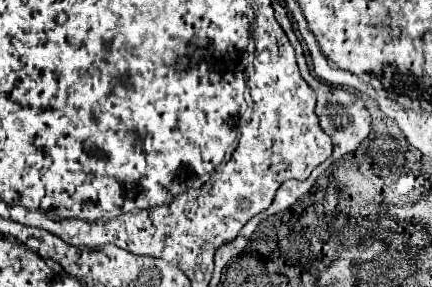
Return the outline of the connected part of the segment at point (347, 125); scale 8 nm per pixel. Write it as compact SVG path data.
M287 33L287 37L289 37L291 45L295 47L297 63L299 63L299 69L301 69L301 77L307 81L307 85L309 85L309 87L315 91L315 95L317 95L315 113L317 113L317 117L319 117L319 125L321 125L321 129L323 129L327 135L331 135L333 145L335 145L335 147L333 147L333 155L331 155L325 163L321 163L321 165L317 167L319 171L323 171L323 169L327 169L333 161L337 161L337 159L341 159L343 155L355 151L355 149L361 145L361 141L363 141L363 139L369 135L369 131L371 131L371 117L369 117L369 113L367 113L363 101L361 101L357 95L349 93L349 91L345 91L345 89L337 89L337 87L325 85L323 81L319 81L317 77L313 77L313 75L309 73L309 69L307 69L307 63L305 63L305 57L303 57L303 49L301 49L301 43L299 43L297 35L295 35L295 33Z

